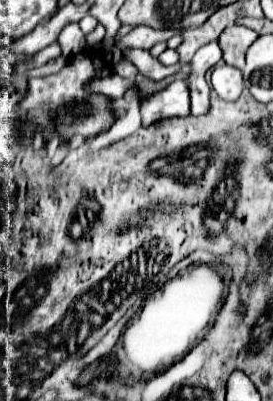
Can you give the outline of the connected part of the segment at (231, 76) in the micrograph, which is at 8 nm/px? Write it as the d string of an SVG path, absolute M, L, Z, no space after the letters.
M216 65L212 71L212 87L224 101L236 101L242 93L242 73L230 65Z

